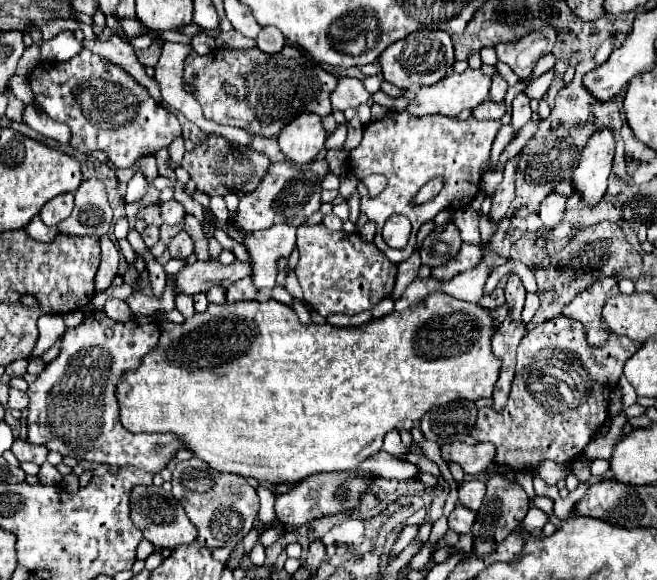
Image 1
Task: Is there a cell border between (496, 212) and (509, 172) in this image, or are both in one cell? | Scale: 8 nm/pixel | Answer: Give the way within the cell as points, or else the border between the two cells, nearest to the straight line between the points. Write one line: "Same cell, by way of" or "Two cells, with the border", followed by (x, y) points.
Same cell, by way of (503, 206)

